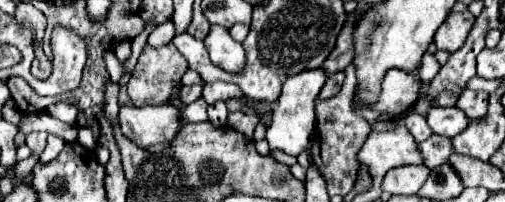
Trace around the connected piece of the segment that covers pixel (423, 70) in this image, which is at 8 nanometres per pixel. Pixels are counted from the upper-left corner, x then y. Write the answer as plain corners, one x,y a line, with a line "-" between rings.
424,52
422,60
420,60
420,66
418,66
418,76
420,76
424,88
428,86
430,78
434,78
434,74
438,72
438,68
440,68
440,64
434,60
434,56
430,52

